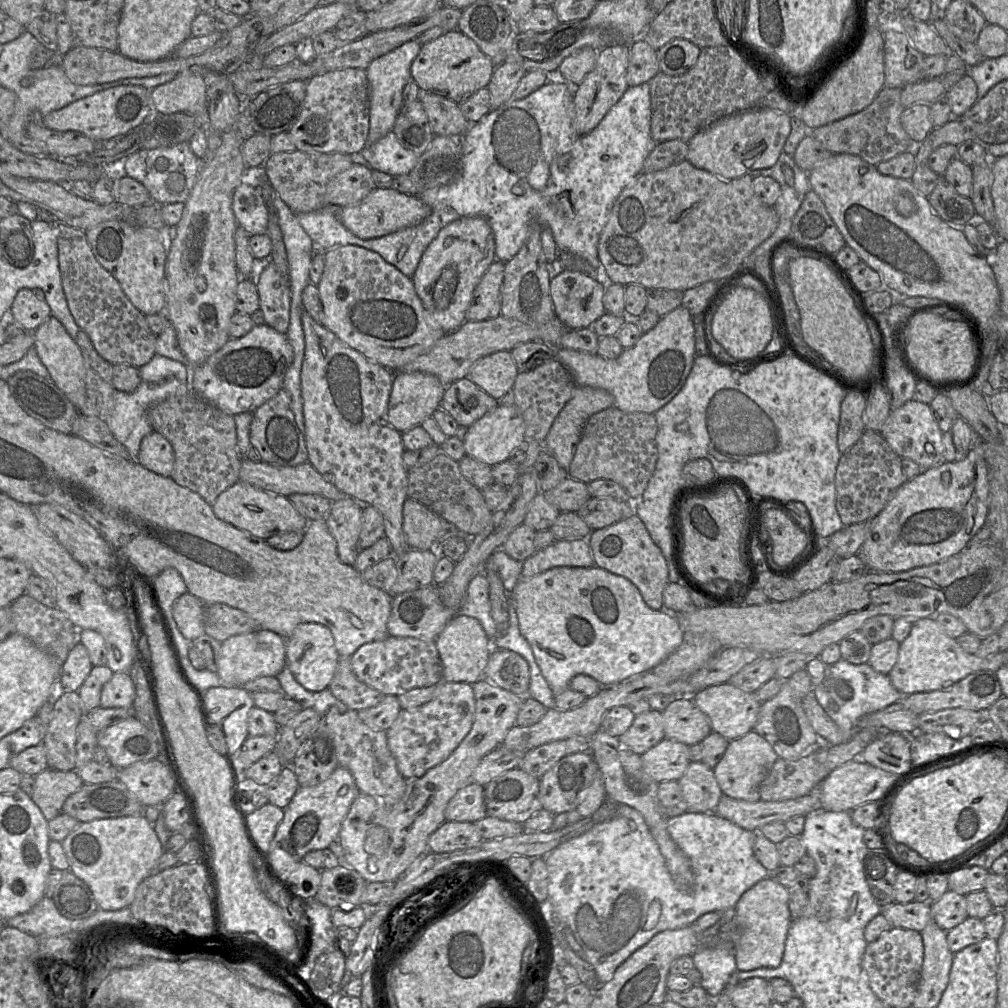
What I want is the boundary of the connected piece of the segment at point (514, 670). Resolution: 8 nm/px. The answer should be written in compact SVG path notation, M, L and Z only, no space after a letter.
M492 649L484 678L502 689L525 697L530 686L530 669L521 655L510 650Z

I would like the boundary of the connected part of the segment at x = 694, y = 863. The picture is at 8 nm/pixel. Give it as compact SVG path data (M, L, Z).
M625 804L617 807L612 819L562 843L544 857L552 910L558 920L571 930L584 951L585 961L594 967L600 984L609 982L616 969L657 933L689 926L712 911L734 909L748 889L769 876L770 871L754 855L758 831L741 828L715 813L691 812L668 818L667 830L690 861L693 872L690 891L677 888L644 818L636 809Z

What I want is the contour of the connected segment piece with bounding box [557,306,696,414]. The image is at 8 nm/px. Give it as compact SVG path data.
M679 306L661 317L654 328L615 359L567 348L557 348L557 359L568 370L576 386L601 388L612 394L613 406L626 413L654 414L682 388L695 359L693 316Z

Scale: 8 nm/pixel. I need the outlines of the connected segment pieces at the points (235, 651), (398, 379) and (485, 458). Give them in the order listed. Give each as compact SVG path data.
M265 629L231 636L222 642L216 672L221 686L239 687L259 677L275 676L286 666L286 639Z
M396 372L388 402L388 423L401 433L421 425L440 408L446 387L429 373Z
M498 405L468 427L463 438L467 456L490 466L508 460L512 451L525 442L525 423L515 405Z

